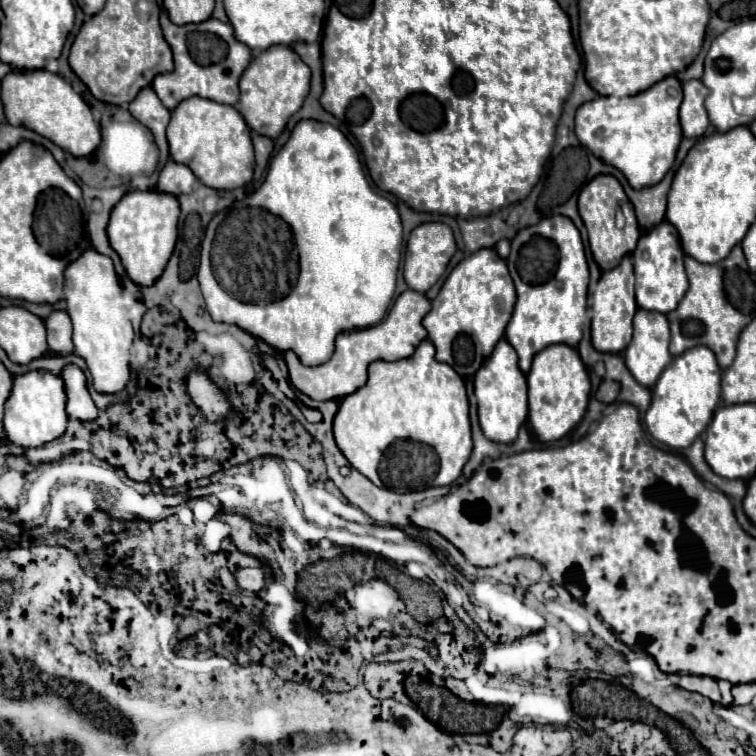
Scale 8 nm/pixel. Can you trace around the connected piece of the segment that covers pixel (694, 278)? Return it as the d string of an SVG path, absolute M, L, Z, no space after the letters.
M733 247L733 251L729 253L729 257L723 263L715 263L715 265L703 265L699 261L695 261L693 257L685 257L685 271L689 277L689 289L685 293L685 297L679 301L677 309L667 313L669 319L669 327L671 327L671 355L681 355L683 351L697 347L697 345L705 345L709 347L721 369L727 369L733 359L735 359L735 347L737 347L737 339L739 333L745 325L749 325L751 317L743 315L741 311L733 309L731 303L725 297L725 289L723 289L723 273L727 267L741 267L745 269L745 257L741 259L741 247Z

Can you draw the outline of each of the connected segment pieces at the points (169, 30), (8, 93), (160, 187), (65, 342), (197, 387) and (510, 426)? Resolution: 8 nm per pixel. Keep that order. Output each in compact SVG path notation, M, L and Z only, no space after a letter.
M165 11L161 13L161 29L163 29L165 41L169 43L169 47L173 51L175 69L173 69L173 73L155 77L153 89L155 89L157 97L169 111L173 111L183 99L189 99L193 95L205 97L205 99L211 99L217 103L235 105L239 101L237 83L239 83L241 73L251 63L251 51L245 49L245 45L241 45L239 41L233 41L233 27L229 23L223 23L217 19L207 19L205 29L209 29L209 31L203 31L201 27L189 27L187 35L185 35L185 27L189 27L189 25L183 25L183 27L173 25L167 19L167 13Z
M43 69L11 71L1 83L1 99L5 117L11 125L21 125L43 135L63 151L69 151L73 157L91 155L101 141L99 125L95 123L88 103L73 91L73 87L61 75Z
M167 161L167 165L163 167L163 171L159 173L159 183L157 183L157 191L159 193L169 193L169 195L187 195L193 191L197 177L193 175L193 171L187 165L175 163L175 161Z
M55 311L45 319L47 327L47 341L49 341L49 351L55 355L69 355L73 353L73 341L71 341L71 325L69 325L69 315Z
M191 371L187 377L187 391L193 397L193 403L209 417L209 421L217 421L221 417L231 417L231 407L225 395L213 385L209 375L203 371Z
M501 339L495 345L491 357L477 371L475 397L477 397L477 415L483 435L489 441L513 443L519 433L519 427L527 419L527 381L517 365L515 349L505 339Z

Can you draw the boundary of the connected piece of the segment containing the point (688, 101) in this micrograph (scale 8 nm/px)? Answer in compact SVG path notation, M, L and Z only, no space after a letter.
M697 79L687 81L683 85L683 103L679 107L679 119L681 119L683 135L689 139L701 137L709 127L709 117L703 105L707 93L709 91L705 89L705 85L701 85L701 81Z

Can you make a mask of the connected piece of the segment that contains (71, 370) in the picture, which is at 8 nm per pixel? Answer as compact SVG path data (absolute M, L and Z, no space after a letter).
M69 365L63 369L61 377L67 393L67 415L79 421L95 421L99 417L99 411L87 391L83 371L79 367Z

